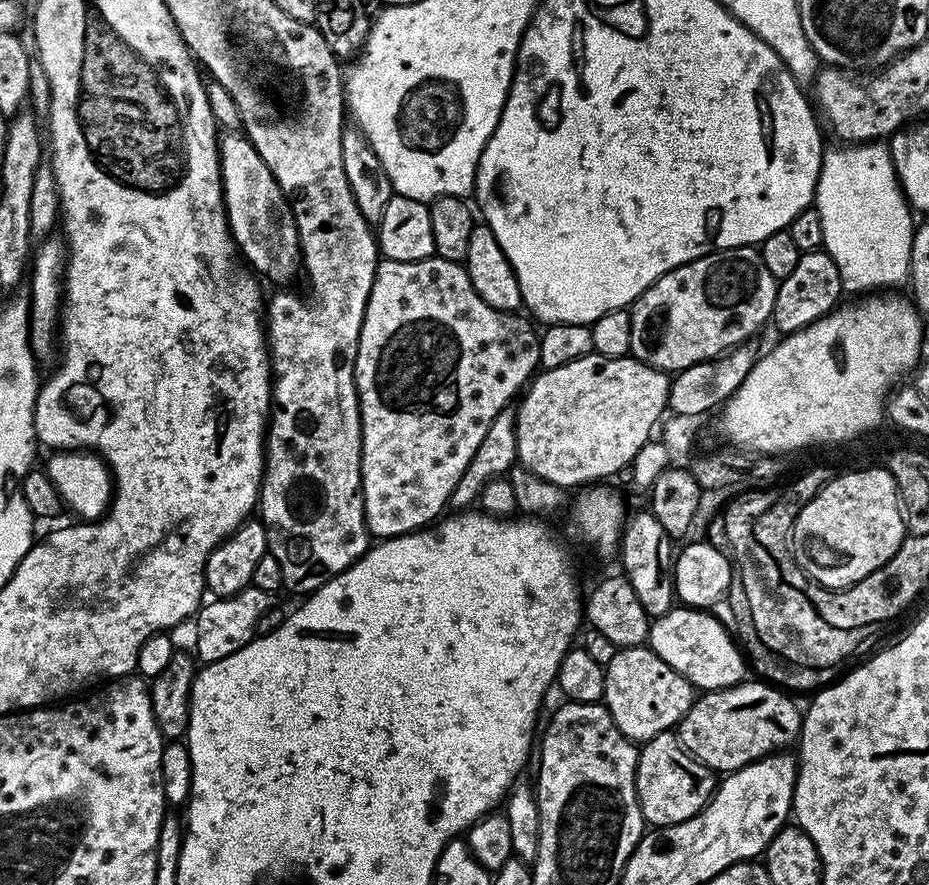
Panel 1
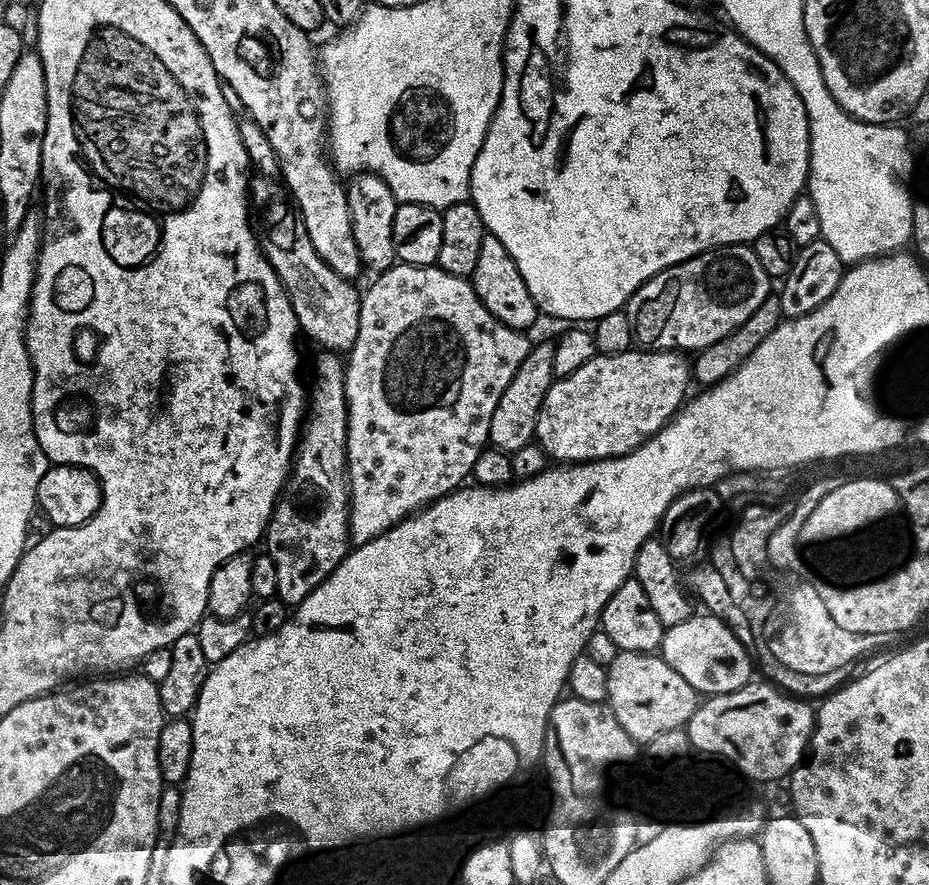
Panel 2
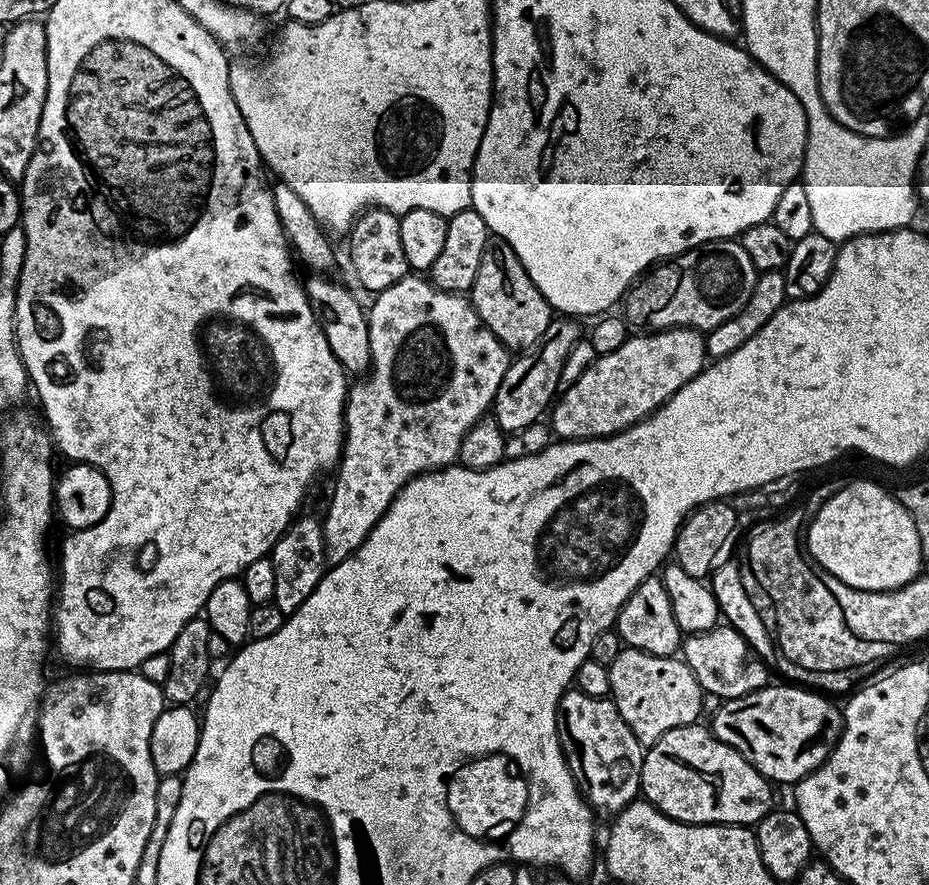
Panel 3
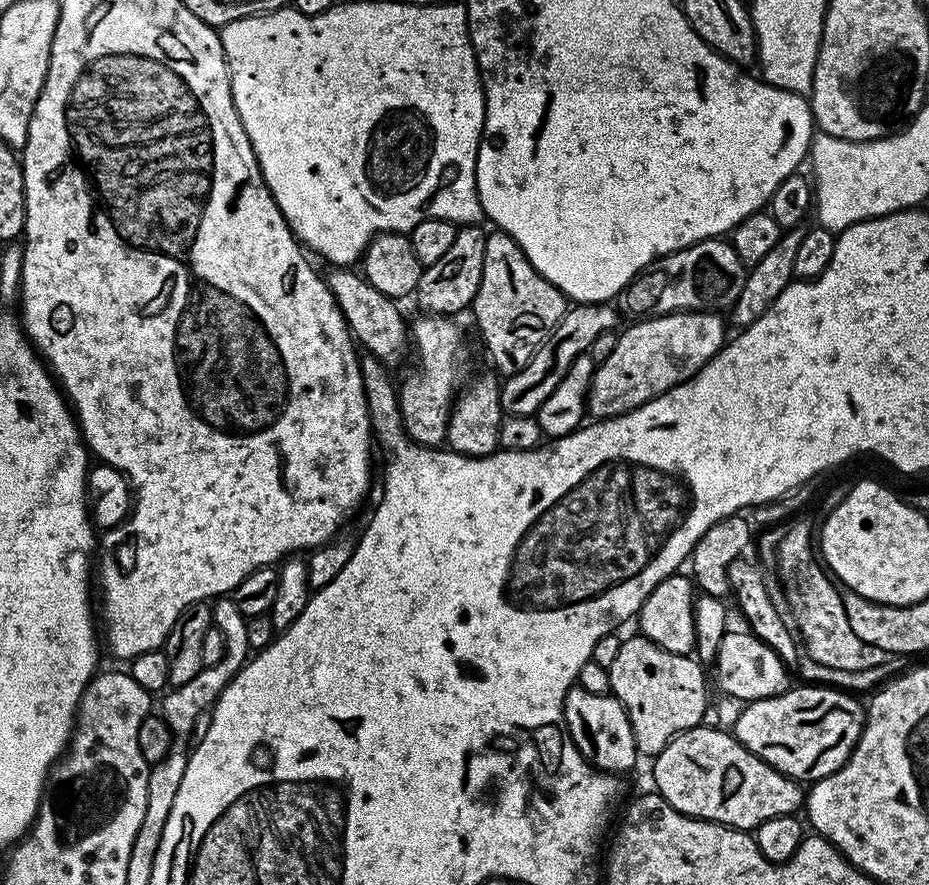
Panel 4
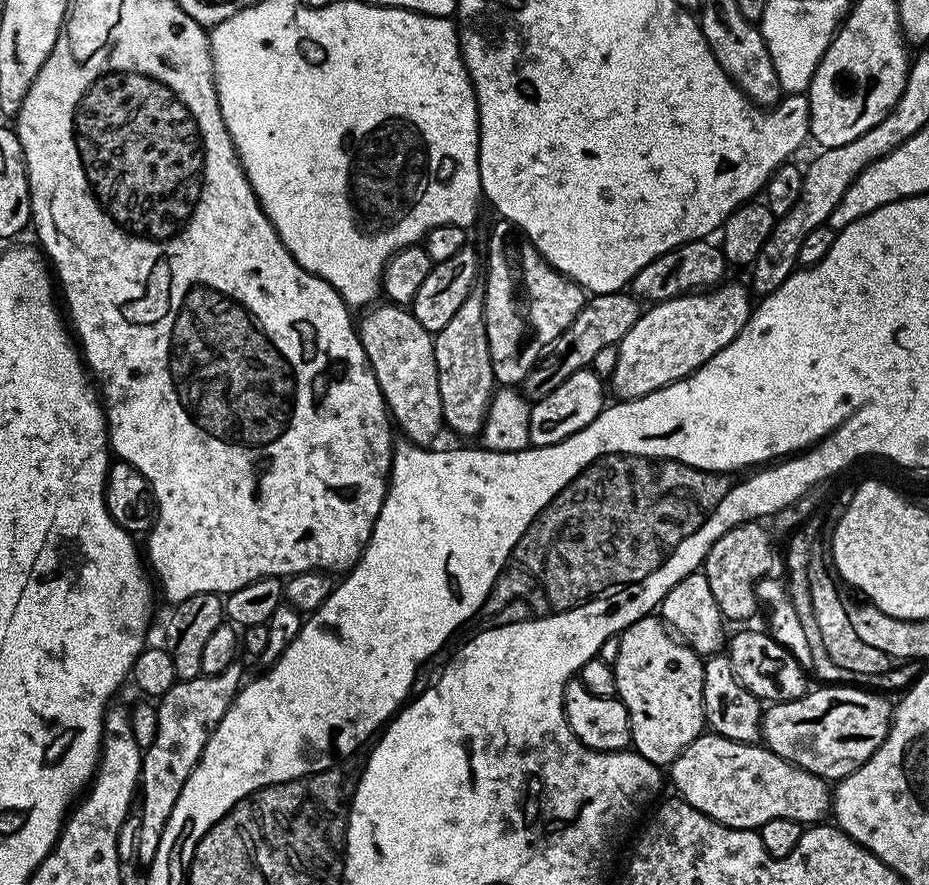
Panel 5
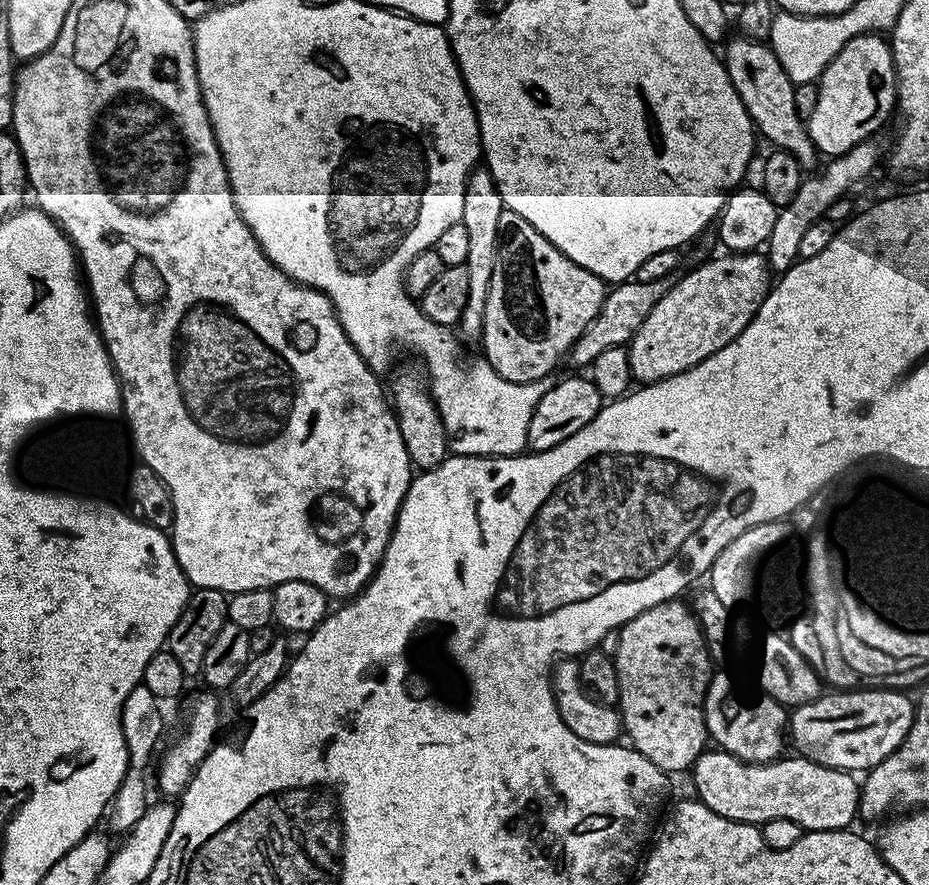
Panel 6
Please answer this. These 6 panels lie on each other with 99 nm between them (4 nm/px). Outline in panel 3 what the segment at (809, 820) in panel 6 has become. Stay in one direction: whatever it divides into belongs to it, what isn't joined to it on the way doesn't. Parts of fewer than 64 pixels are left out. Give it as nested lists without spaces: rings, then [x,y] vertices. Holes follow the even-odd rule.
[[[703,723],[687,724],[667,731],[645,751],[640,775],[641,795],[668,817],[687,824],[742,824],[755,826],[767,812],[773,811],[770,781],[738,752],[720,741],[711,727]]]

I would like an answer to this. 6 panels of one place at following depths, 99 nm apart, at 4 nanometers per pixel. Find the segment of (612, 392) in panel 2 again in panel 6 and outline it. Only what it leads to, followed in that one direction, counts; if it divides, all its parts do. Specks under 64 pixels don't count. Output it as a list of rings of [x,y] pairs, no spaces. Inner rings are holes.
[[[759,251],[720,255],[724,256],[708,260],[698,265],[693,272],[686,273],[681,280],[677,279],[666,298],[662,298],[662,302],[650,310],[646,322],[638,326],[638,334],[634,334],[632,341],[626,345],[633,381],[641,385],[657,384],[659,380],[698,366],[698,362],[710,358],[710,354],[734,342],[734,338],[738,338],[738,334],[742,334],[742,330],[746,330],[746,326],[758,314],[774,283],[774,273],[768,267],[767,259]]]

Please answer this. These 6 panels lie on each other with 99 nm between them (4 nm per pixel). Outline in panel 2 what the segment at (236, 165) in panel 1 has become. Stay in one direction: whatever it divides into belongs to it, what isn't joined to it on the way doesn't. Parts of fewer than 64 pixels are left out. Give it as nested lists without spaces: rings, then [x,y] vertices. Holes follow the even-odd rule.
[[[257,175],[250,184],[250,208],[255,217],[254,231],[260,242],[260,250],[270,262],[274,274],[282,282],[290,298],[290,306],[296,315],[301,333],[321,344],[321,349],[332,354],[347,353],[358,338],[361,293],[351,279],[339,276],[314,250],[310,234],[306,234],[304,219],[285,187],[270,177]]]

